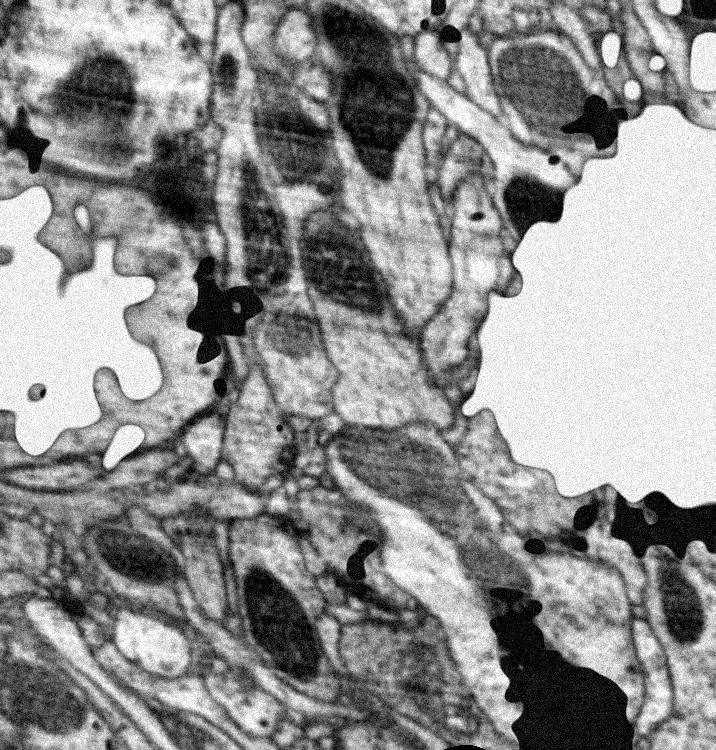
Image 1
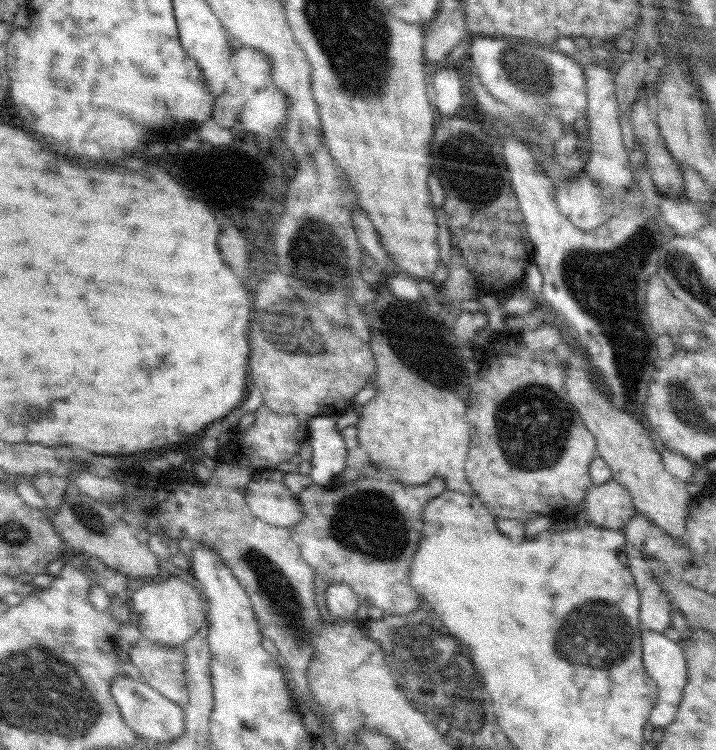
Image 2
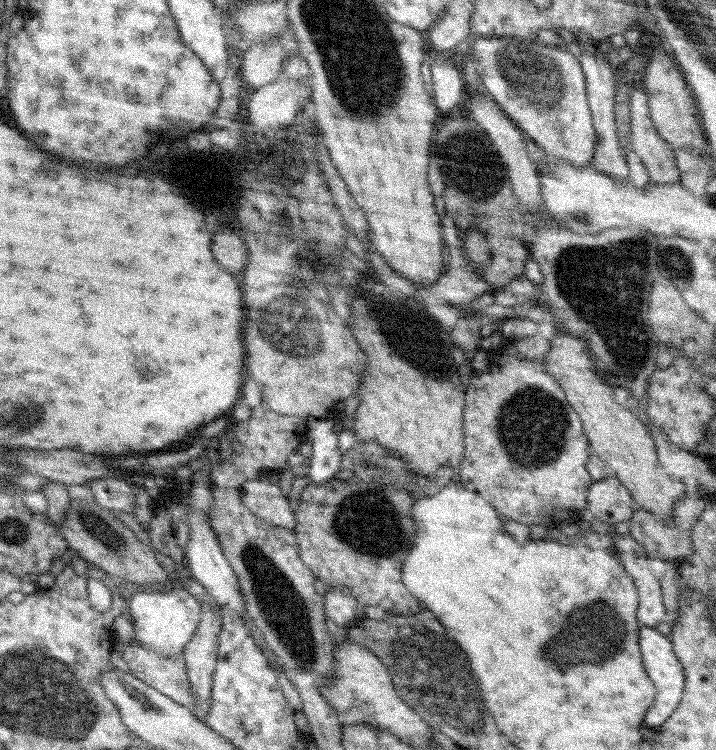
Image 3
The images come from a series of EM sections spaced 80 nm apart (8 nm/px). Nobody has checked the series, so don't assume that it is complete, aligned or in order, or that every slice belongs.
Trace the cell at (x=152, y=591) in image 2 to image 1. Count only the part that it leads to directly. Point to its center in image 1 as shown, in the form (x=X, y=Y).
(x=161, y=650)

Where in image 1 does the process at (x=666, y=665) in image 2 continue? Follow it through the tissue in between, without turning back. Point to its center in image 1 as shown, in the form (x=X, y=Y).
(x=660, y=702)

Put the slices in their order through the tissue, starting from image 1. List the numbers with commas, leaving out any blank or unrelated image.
1, 3, 2

